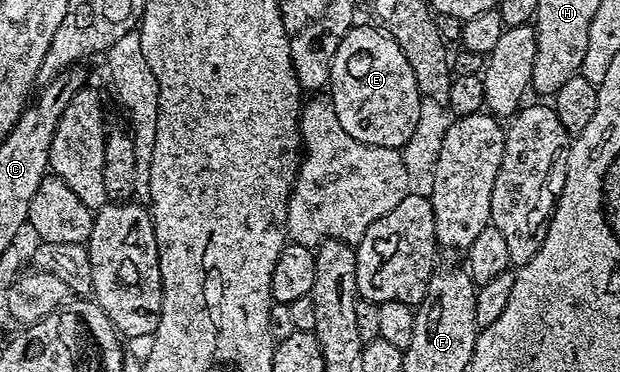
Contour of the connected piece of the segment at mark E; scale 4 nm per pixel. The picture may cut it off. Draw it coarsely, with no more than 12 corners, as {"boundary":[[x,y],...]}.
{"boundary":[[355,24],[336,47],[328,100],[340,127],[401,150],[422,93],[404,51]]}

